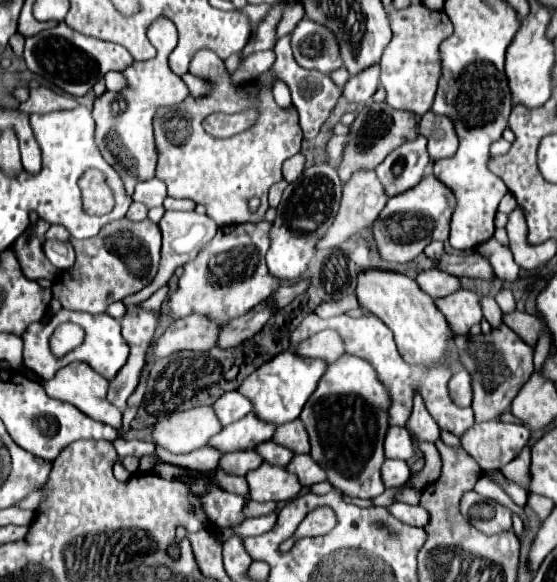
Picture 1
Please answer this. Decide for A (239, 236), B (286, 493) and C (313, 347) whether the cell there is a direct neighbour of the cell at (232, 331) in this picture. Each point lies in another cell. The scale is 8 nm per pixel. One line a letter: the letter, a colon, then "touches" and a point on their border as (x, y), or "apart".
A: touches (245, 313)
B: apart
C: apart

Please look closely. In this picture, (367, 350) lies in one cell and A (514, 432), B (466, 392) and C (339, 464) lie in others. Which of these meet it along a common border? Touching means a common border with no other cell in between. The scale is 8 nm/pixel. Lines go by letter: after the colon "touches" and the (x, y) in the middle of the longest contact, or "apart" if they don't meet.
A: touches (467, 429)
B: touches (451, 397)
C: touches (379, 378)

